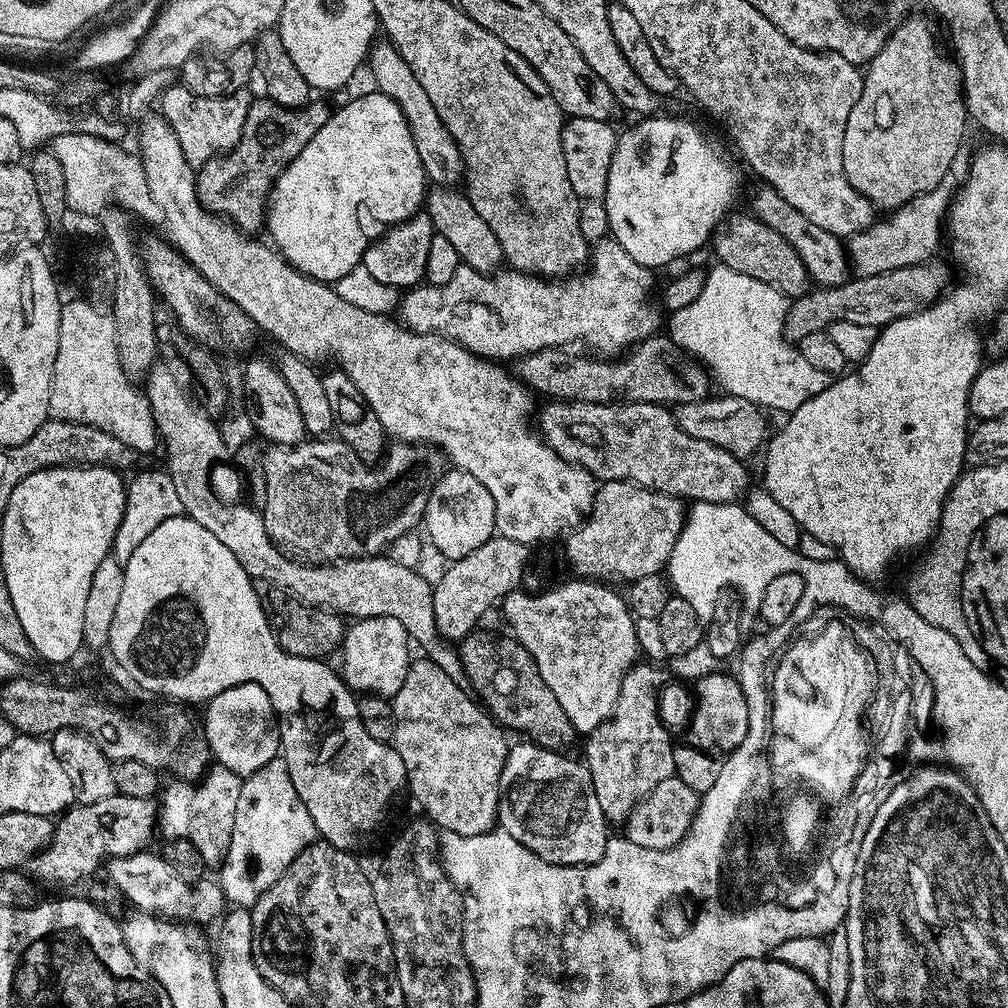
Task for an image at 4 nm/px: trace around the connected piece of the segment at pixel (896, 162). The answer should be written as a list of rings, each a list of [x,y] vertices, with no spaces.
[[[924,14],[909,15],[890,33],[882,50],[868,61],[863,73],[862,94],[858,94],[858,102],[854,102],[850,118],[846,118],[846,130],[842,134],[842,170],[850,186],[880,210],[898,209],[923,192],[945,183],[947,176],[944,175],[960,152],[964,127],[970,124],[960,65],[940,49],[936,32],[928,25],[928,20]]]

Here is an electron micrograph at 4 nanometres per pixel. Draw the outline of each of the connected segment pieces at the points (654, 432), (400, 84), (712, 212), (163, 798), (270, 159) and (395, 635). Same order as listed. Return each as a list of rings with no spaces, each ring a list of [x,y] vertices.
[[[573,400],[548,402],[543,406],[548,409],[548,416],[538,416],[539,426],[544,427],[543,439],[563,460],[587,469],[597,481],[629,480],[651,492],[665,492],[688,502],[731,504],[749,491],[748,468],[744,465],[747,463],[724,452],[717,444],[686,434],[665,405],[586,404]]]
[[[380,38],[373,43],[366,64],[367,67],[372,67],[372,76],[376,79],[375,87],[390,98],[394,98],[394,102],[398,102],[410,126],[410,136],[414,138],[418,158],[422,158],[425,177],[436,186],[459,185],[466,176],[462,150],[458,150],[458,142],[454,142],[450,130],[446,130],[446,122],[438,118],[438,110],[434,110],[434,102],[430,102],[426,90],[422,90],[422,82],[418,82],[418,78],[414,78],[414,70],[406,66],[406,58],[398,54],[391,40]]]
[[[657,114],[637,119],[616,137],[614,158],[610,162],[610,174],[604,195],[611,239],[634,258],[643,268],[659,270],[663,264],[672,264],[711,241],[715,231],[733,211],[740,196],[741,165],[723,156],[704,137],[700,128],[688,120],[676,116]]]
[[[213,765],[199,782],[172,780],[165,785],[160,796],[158,826],[165,839],[189,840],[199,849],[205,865],[218,866],[229,852],[233,837],[235,811],[241,794],[243,777]]]
[[[267,98],[253,99],[242,135],[235,147],[197,169],[196,193],[205,209],[236,224],[244,234],[256,234],[267,219],[267,198],[284,168],[329,121],[331,106],[313,99],[301,108],[286,108]]]
[[[375,616],[374,618],[366,618],[365,620],[356,620],[349,623],[344,633],[344,643],[342,645],[342,653],[344,652],[344,672],[342,668],[342,679],[344,683],[356,694],[383,696],[385,698],[396,696],[398,690],[402,690],[402,682],[406,678],[406,670],[410,663],[408,644],[410,645],[408,631],[398,618]]]

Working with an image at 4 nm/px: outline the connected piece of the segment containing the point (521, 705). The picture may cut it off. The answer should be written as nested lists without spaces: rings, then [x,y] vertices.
[[[477,630],[459,641],[458,651],[467,683],[472,683],[471,691],[479,697],[483,707],[497,724],[521,732],[524,735],[521,737],[542,748],[564,750],[572,739],[577,739],[578,733],[572,727],[570,718],[566,718],[566,710],[558,706],[554,690],[550,690],[550,686],[542,682],[542,674],[538,674],[534,658],[519,640],[508,634],[499,636],[496,632]]]

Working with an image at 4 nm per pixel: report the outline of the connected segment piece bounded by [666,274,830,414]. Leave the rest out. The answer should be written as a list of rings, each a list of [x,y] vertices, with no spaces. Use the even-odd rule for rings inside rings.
[[[735,274],[734,282],[736,288],[706,286],[694,302],[671,313],[672,321],[666,324],[667,335],[689,356],[696,357],[708,369],[711,379],[725,388],[727,395],[746,398],[746,402],[764,410],[773,408],[776,412],[791,414],[802,402],[822,394],[822,390],[828,388],[830,376],[806,362],[799,347],[786,339],[785,318],[790,307],[787,295],[766,282],[758,282],[758,278],[750,278],[750,274]]]

